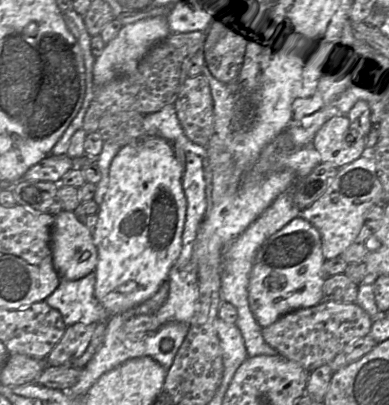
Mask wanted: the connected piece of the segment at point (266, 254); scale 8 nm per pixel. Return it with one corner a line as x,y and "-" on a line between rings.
301,216
263,242
256,253
248,285
249,305
262,329
286,313
323,301
325,260
319,231

